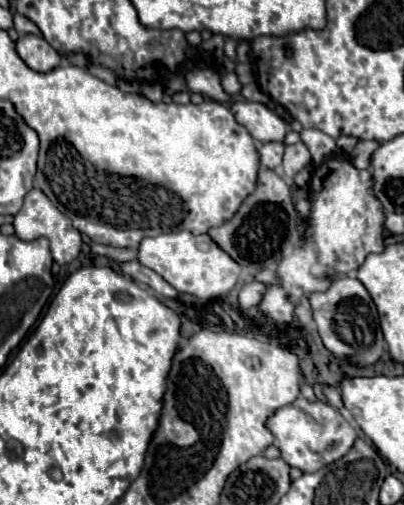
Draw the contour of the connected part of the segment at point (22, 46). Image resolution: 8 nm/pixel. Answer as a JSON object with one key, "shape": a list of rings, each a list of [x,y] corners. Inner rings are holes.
{"shape":[[[21,35],[17,41],[17,53],[33,71],[39,73],[49,73],[61,65],[61,55],[37,35]]]}

